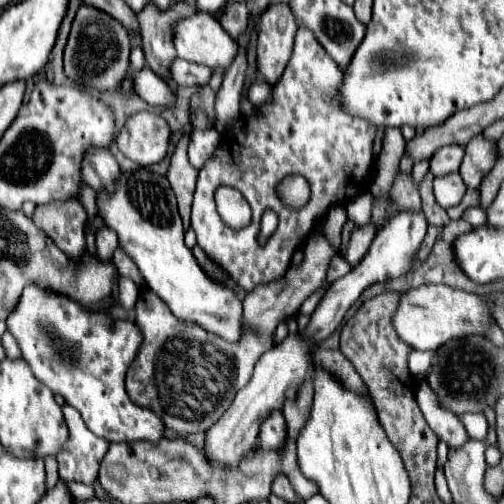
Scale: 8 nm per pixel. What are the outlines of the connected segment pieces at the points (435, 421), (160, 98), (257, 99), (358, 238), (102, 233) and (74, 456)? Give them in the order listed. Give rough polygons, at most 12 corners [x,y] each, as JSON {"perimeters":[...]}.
{"perimeters":[[[429,386],[415,400],[427,424],[449,448],[469,440],[465,426],[441,410]],[[147,66],[133,72],[135,94],[151,106],[171,106],[173,92]],[[255,80],[247,90],[247,100],[261,106],[269,100],[271,86]],[[375,226],[355,228],[345,250],[345,262],[353,268],[367,254]],[[111,228],[97,232],[99,260],[111,260],[119,246],[117,232]],[[61,410],[69,440],[57,454],[61,480],[93,484],[109,442],[77,410]]]}

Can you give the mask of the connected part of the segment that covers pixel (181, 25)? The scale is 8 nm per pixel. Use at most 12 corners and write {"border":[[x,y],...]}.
{"border":[[205,14],[173,24],[179,58],[221,70],[237,42]]}

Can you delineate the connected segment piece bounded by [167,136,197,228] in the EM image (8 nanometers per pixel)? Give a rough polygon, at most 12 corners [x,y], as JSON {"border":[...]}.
{"border":[[181,136],[171,156],[167,180],[179,214],[189,228],[197,170],[187,160]]}

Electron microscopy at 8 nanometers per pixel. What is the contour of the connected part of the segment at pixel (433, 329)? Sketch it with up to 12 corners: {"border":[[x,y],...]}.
{"border":[[443,284],[401,294],[391,324],[407,346],[437,350],[485,336],[481,296]]}

